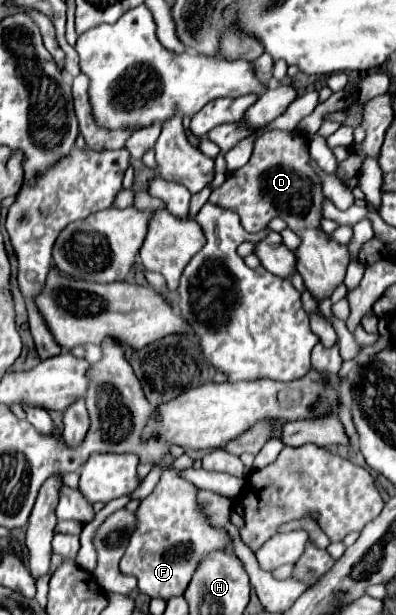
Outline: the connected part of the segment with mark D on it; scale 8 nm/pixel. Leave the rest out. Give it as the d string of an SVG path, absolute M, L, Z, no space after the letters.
M280 129L262 133L254 141L254 153L250 161L238 171L230 173L226 181L210 195L214 205L238 213L240 225L248 233L262 231L274 217L284 219L288 229L300 237L300 245L294 249L296 271L302 275L306 289L316 297L316 301L332 295L336 285L344 281L346 265L350 263L348 253L344 253L344 245L320 229L324 199L322 179L310 165L308 141L298 131Z

